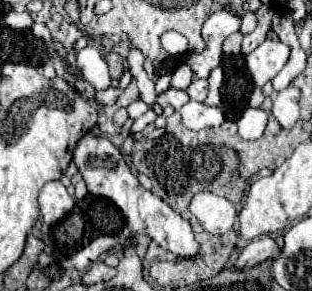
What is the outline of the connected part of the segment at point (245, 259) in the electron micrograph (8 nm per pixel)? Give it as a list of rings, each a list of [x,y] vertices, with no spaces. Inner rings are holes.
[[[268,235],[258,237],[258,239],[252,239],[252,241],[244,247],[244,251],[238,255],[236,267],[240,267],[240,269],[244,269],[244,267],[254,267],[254,265],[258,265],[258,263],[274,257],[278,251],[280,251],[280,249],[278,249],[278,243],[276,243],[272,237],[268,237]]]

